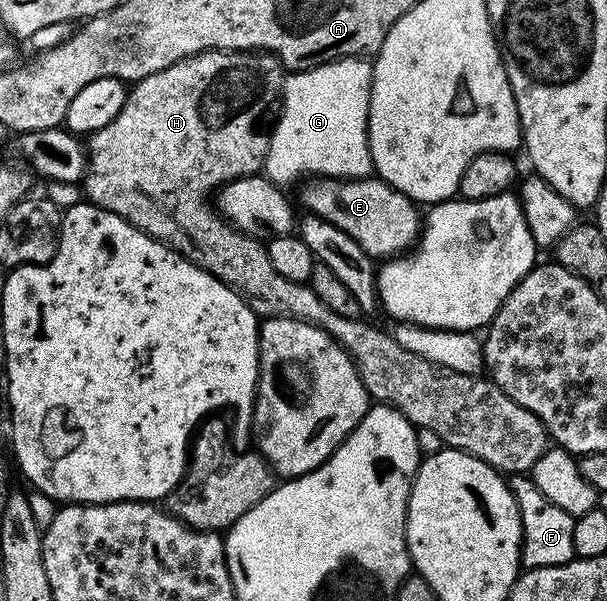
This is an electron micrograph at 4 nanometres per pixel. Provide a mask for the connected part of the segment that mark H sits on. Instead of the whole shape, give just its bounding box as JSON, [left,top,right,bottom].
[83,49,551,475]

